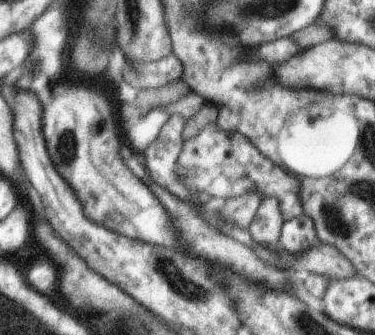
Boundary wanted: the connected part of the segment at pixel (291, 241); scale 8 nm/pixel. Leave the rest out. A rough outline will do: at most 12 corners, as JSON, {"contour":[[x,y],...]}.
{"contour":[[311,216],[285,223],[282,248],[303,254],[317,242]]}

